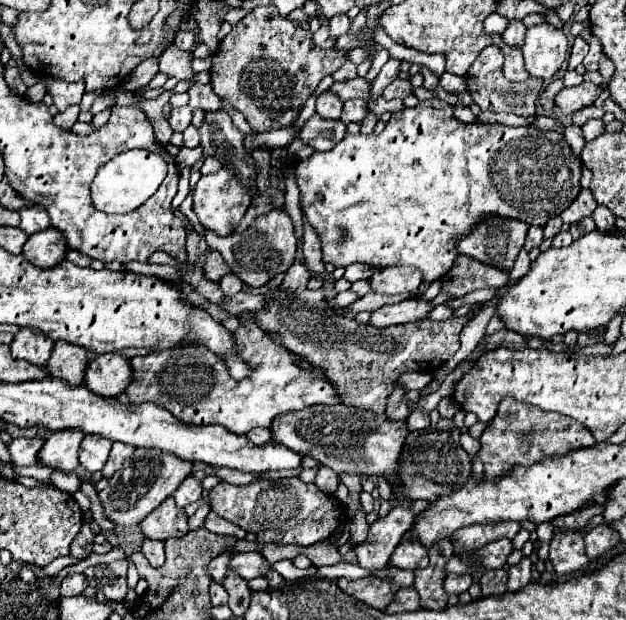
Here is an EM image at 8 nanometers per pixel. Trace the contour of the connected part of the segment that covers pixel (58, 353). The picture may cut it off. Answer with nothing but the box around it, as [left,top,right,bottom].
[47,341,87,387]

